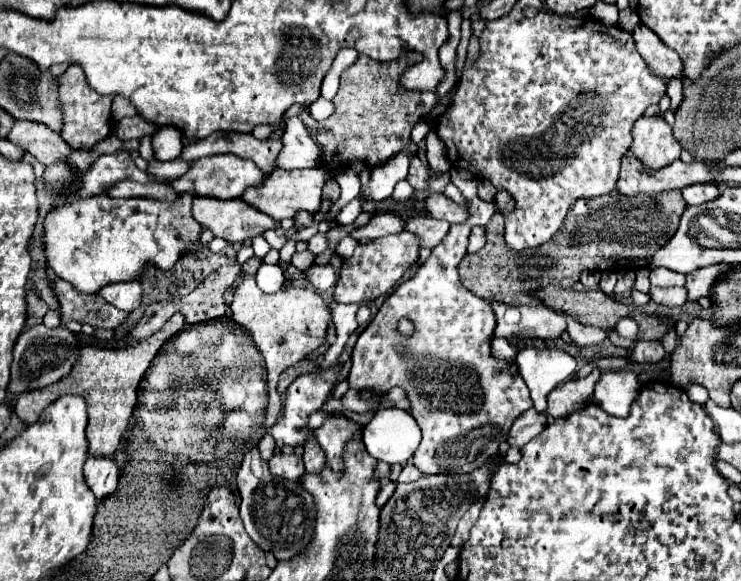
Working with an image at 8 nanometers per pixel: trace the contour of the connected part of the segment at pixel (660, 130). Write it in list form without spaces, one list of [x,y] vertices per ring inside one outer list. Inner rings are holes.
[[[640,117],[632,129],[632,153],[650,169],[664,167],[684,151],[672,133],[672,127],[662,117]]]

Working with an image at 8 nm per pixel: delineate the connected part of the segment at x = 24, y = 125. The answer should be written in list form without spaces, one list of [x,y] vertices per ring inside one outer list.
[[[26,119],[16,121],[16,125],[8,133],[8,139],[12,143],[24,147],[44,165],[64,159],[66,155],[70,155],[74,151],[74,147],[68,147],[68,143],[62,139],[62,135],[58,131],[50,129],[44,123],[26,121]]]

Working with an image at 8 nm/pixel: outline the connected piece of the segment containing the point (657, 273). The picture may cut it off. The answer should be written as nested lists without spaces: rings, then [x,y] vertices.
[[[656,267],[652,273],[650,273],[650,283],[652,287],[678,287],[678,285],[684,285],[684,275],[668,269],[668,267]]]

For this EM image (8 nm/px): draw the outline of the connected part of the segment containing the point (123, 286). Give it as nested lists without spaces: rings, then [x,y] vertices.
[[[124,281],[124,283],[110,283],[108,287],[102,287],[98,293],[104,301],[112,303],[114,307],[122,311],[134,311],[140,305],[142,287],[138,281]]]

